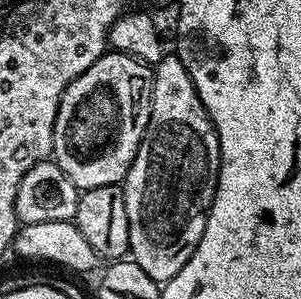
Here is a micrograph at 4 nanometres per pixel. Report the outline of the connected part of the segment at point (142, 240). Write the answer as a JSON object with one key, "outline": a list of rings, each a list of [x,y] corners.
{"outline":[[[167,52],[160,63],[153,66],[152,72],[154,82],[150,96],[150,118],[134,162],[126,172],[122,194],[128,211],[129,256],[152,280],[165,283],[177,275],[184,263],[188,263],[192,251],[196,251],[200,243],[200,235],[204,235],[206,216],[218,186],[222,156],[212,119],[192,83],[192,75],[188,75],[184,63],[180,63],[177,52]]]}

